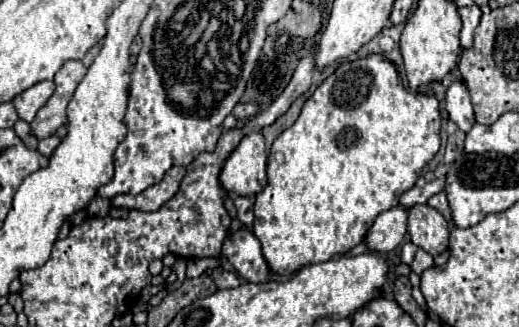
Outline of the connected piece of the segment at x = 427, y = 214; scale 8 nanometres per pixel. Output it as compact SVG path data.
M413 205L407 209L409 235L415 245L437 255L449 245L449 223L431 205Z

